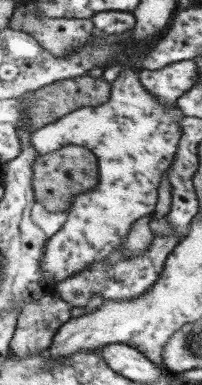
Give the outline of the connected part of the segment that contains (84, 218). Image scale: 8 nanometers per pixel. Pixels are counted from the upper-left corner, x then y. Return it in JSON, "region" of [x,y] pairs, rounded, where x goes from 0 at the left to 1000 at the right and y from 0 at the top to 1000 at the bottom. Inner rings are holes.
{"region":[[[614,169],[604,187],[550,213],[550,247],[535,265],[480,278],[406,278],[257,322],[228,322],[158,345],[158,382],[188,403],[228,403],[327,377],[406,379],[465,395],[485,416],[485,478],[406,506],[366,512],[337,543],[332,574],[257,618],[223,631],[223,652],[198,683],[208,740],[297,738],[347,717],[406,706],[460,681],[520,675],[599,634],[653,582],[713,561],[752,561],[782,525],[782,483],[802,455],[847,431],[881,395],[891,369],[886,317],[911,304],[876,275],[827,275],[787,265],[777,249],[733,239],[688,210],[683,179]]]}

